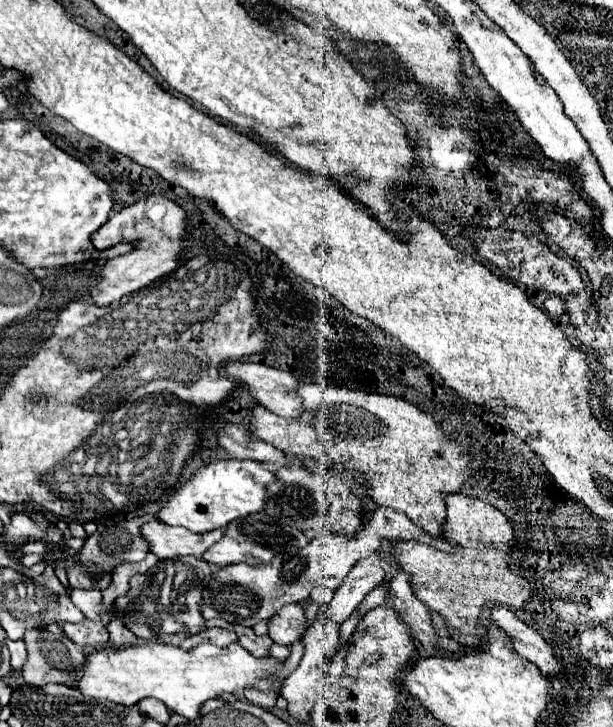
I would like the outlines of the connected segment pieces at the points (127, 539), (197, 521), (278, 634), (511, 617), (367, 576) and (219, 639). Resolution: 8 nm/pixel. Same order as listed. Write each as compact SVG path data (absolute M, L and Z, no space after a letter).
M150 514L146 518L132 518L132 520L112 520L112 518L102 518L98 522L98 530L88 536L84 548L80 550L78 560L82 562L76 568L68 568L68 580L72 584L72 588L96 588L96 590L104 590L110 582L110 572L122 564L122 562L140 562L144 560L144 556L150 552L148 550L148 542L144 542L144 536L140 534L140 526L148 520L158 520L156 514Z
M216 460L200 468L178 492L172 494L168 504L158 512L158 518L170 526L184 526L192 532L208 532L228 526L228 522L262 512L266 506L266 488L276 476L256 460Z
M286 604L268 620L268 636L276 644L292 644L302 636L304 630L306 614L300 604Z
M494 608L492 620L512 638L516 652L522 654L532 664L536 664L542 674L552 676L552 674L562 672L564 664L562 664L562 660L556 662L554 652L548 646L548 642L544 642L544 638L540 638L540 634L534 632L528 624L524 624L512 610Z
M380 552L368 554L366 558L356 562L356 566L348 572L342 586L334 592L332 602L322 608L324 614L330 620L342 624L364 600L364 596L384 580L384 576L386 572L382 568Z
M208 628L208 630L202 630L200 634L196 636L190 636L186 638L180 646L182 648L192 648L192 646L198 646L200 642L208 642L208 644L214 644L214 646L228 646L232 642L236 642L238 636L232 632L232 630L224 630L224 628Z

